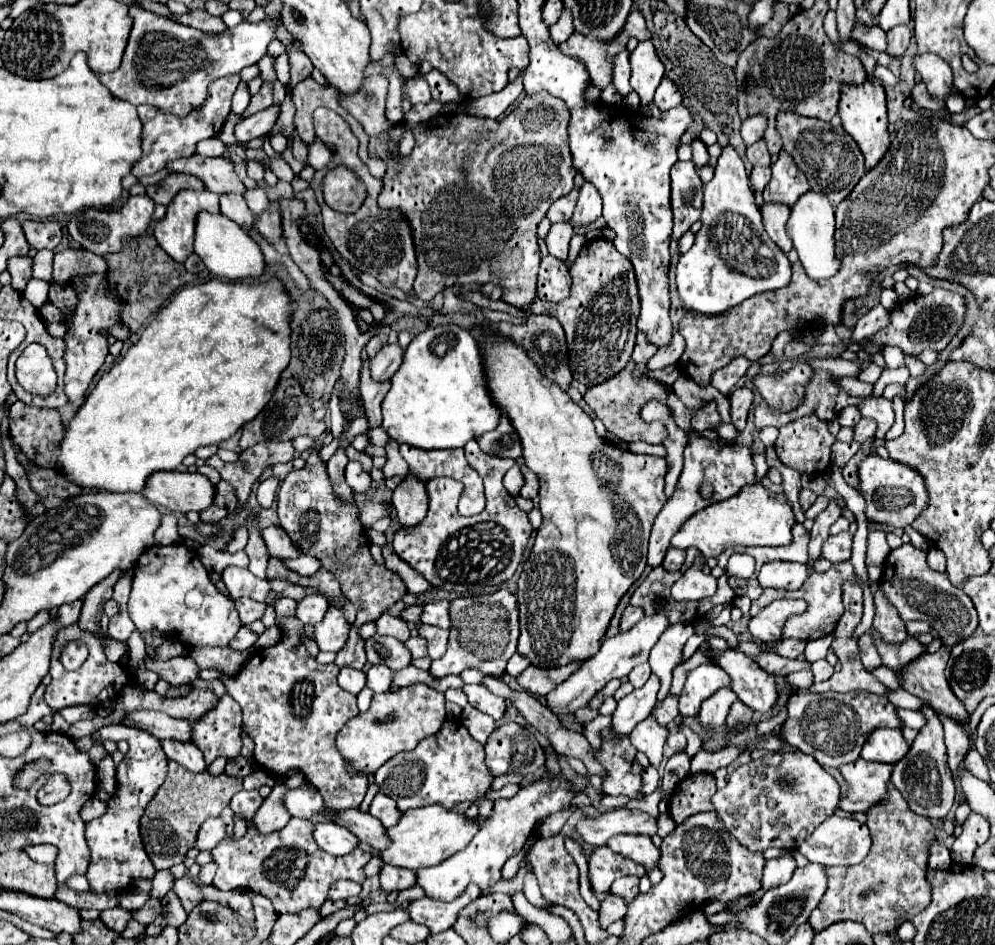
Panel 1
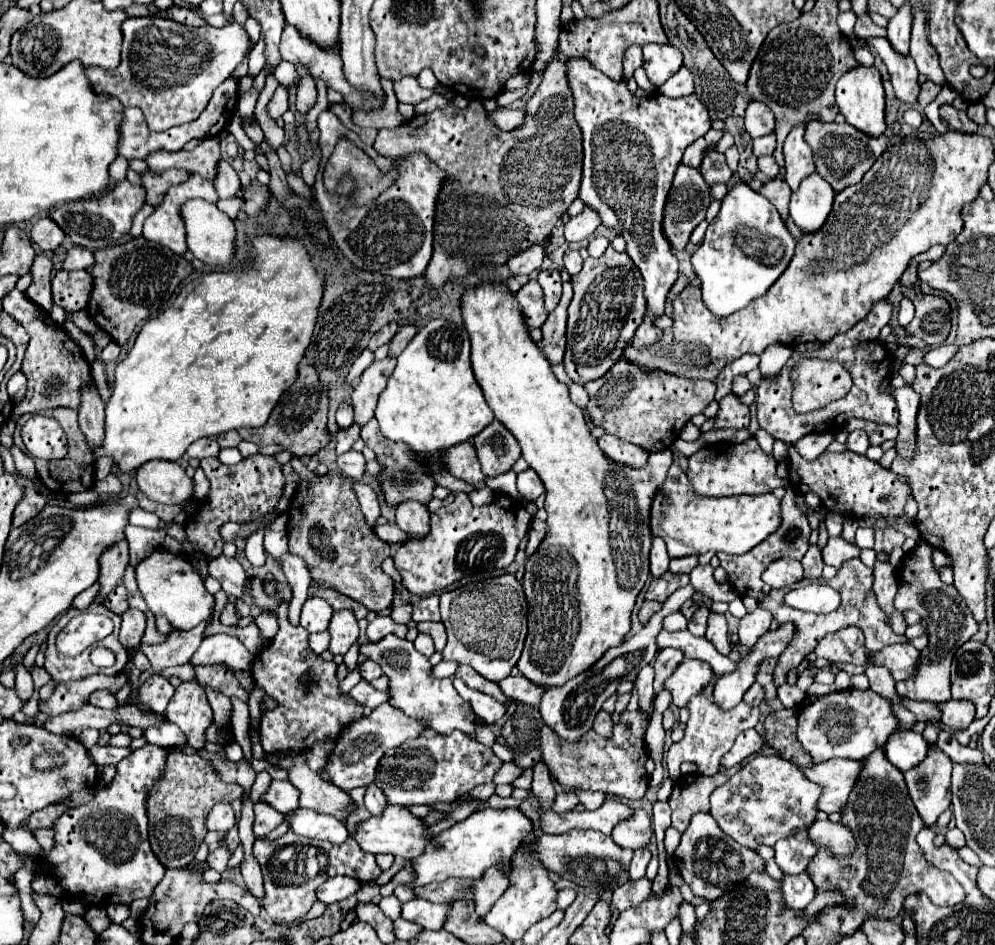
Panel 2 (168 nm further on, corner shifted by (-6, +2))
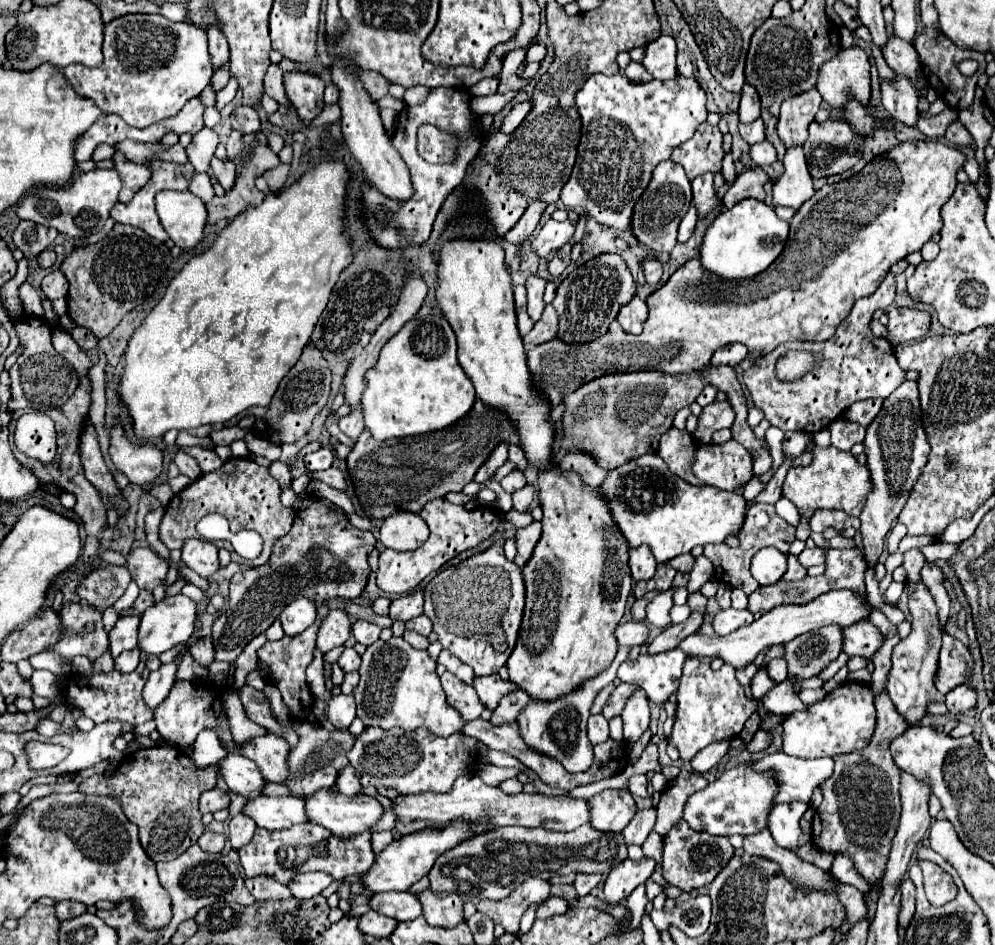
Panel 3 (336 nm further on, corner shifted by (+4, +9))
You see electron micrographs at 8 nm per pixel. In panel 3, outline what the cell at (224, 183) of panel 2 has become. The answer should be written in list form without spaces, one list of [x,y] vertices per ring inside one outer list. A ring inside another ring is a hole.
[[[203,128],[199,130],[191,144],[187,146],[187,156],[189,156],[189,162],[199,170],[199,172],[207,172],[211,168],[211,158],[215,154],[215,148],[219,144],[219,138],[217,134],[211,130],[211,128]]]

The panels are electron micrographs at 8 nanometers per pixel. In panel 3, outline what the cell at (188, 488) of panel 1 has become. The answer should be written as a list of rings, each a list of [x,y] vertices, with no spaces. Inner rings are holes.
[[[113,432],[109,456],[119,472],[125,470],[125,476],[131,484],[137,486],[151,486],[163,472],[163,456],[161,450],[143,444],[133,446],[121,432]]]

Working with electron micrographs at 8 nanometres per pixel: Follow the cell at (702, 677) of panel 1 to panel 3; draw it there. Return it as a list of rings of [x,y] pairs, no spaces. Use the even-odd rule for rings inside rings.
[[[681,648],[661,652],[657,656],[639,654],[639,658],[625,660],[625,664],[619,666],[617,678],[621,682],[641,686],[651,702],[665,704],[669,696],[677,692],[685,660],[687,654]]]

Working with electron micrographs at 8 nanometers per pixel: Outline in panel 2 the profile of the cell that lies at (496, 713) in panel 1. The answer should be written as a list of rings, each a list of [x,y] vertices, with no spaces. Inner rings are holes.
[[[455,677],[455,679],[453,679],[453,687],[455,687],[455,691],[457,691],[467,703],[471,703],[473,711],[475,711],[485,723],[493,725],[493,723],[497,723],[497,721],[505,715],[505,705],[503,705],[503,703],[495,701],[493,697],[487,697],[485,693],[479,693],[479,691],[475,691],[475,689],[469,689],[461,679]]]

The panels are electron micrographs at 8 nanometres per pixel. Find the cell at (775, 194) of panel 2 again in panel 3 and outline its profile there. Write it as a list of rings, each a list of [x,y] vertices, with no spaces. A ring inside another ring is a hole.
[[[749,168],[737,176],[737,182],[725,192],[723,204],[733,206],[735,202],[743,198],[757,198],[765,200],[765,190],[763,186],[769,182],[769,176],[761,168]]]

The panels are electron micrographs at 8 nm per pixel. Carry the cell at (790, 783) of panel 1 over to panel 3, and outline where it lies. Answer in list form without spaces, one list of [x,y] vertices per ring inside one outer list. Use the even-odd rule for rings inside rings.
[[[741,762],[739,766],[725,770],[707,788],[689,796],[683,818],[693,830],[705,830],[715,836],[751,836],[767,828],[769,812],[773,810],[773,798],[777,792],[779,782],[771,770],[757,772],[753,770],[753,762]]]

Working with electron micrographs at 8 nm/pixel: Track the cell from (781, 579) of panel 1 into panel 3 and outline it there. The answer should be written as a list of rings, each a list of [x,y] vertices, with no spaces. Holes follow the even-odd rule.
[[[761,548],[751,560],[751,574],[761,584],[775,584],[787,572],[787,556],[777,548]]]

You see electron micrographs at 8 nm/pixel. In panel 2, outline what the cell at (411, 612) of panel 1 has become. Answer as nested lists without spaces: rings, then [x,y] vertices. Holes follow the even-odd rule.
[[[403,603],[399,607],[393,607],[391,609],[391,619],[395,623],[409,623],[411,621],[411,605],[409,603]]]

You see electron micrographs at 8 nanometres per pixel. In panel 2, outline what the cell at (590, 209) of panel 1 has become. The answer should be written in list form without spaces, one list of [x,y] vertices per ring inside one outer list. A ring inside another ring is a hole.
[[[585,207],[581,215],[571,217],[571,221],[565,223],[565,241],[567,243],[581,243],[581,241],[589,239],[599,225],[601,225],[599,215],[593,209]]]

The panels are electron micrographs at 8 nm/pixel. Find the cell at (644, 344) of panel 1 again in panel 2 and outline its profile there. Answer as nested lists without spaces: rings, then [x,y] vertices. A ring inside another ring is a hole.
[[[645,315],[643,319],[645,319],[645,321],[643,321],[641,327],[635,331],[637,335],[635,335],[633,341],[631,341],[631,343],[635,343],[635,347],[639,347],[639,349],[641,349],[641,347],[649,347],[649,345],[653,345],[653,343],[661,337],[661,333],[663,333],[661,329],[657,329],[657,327],[653,325],[653,321],[647,319],[647,315]]]

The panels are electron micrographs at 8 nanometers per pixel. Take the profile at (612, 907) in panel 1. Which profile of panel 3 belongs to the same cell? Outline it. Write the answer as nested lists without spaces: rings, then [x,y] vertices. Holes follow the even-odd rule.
[[[643,858],[639,862],[623,860],[619,866],[615,866],[607,880],[605,880],[605,898],[611,906],[625,900],[639,884],[647,882],[651,872],[655,868],[655,862],[651,858]]]

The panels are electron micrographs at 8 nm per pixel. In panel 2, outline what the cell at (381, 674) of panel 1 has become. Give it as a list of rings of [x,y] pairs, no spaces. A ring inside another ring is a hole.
[[[367,659],[367,661],[363,661],[363,663],[359,665],[359,673],[361,673],[361,677],[363,677],[365,681],[371,681],[371,679],[381,677],[381,667],[379,667],[375,661]]]

